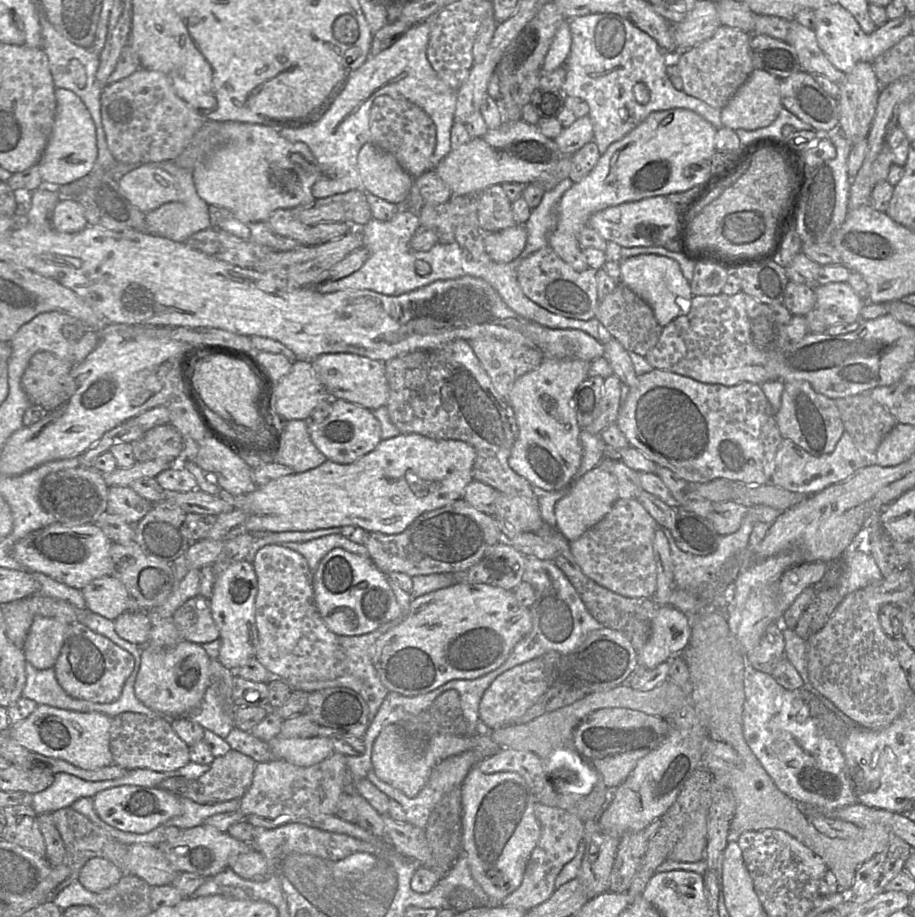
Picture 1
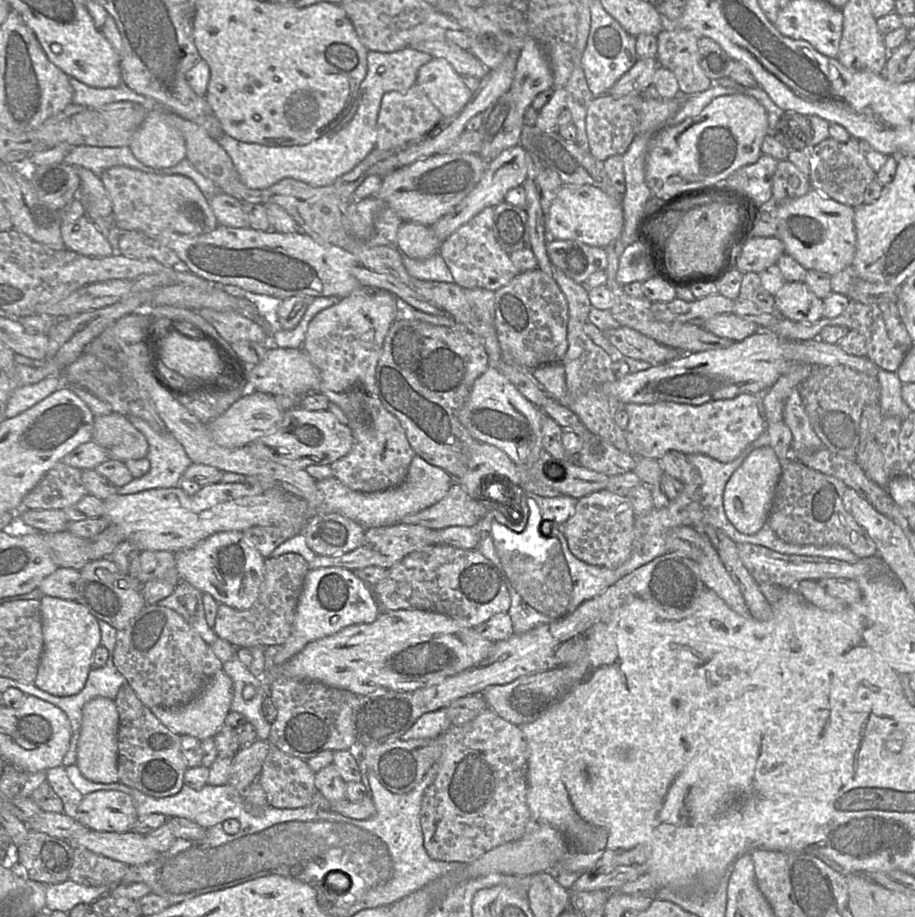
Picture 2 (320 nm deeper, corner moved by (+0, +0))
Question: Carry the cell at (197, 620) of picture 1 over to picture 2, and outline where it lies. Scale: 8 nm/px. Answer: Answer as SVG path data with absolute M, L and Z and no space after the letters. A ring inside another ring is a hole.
M287 553L276 558L269 557L265 559L264 580L259 596L249 609L237 610L225 604L218 605L212 629L219 638L240 648L238 659L247 668L252 663L248 648L282 645L290 636L298 601L310 570L309 564L299 554Z

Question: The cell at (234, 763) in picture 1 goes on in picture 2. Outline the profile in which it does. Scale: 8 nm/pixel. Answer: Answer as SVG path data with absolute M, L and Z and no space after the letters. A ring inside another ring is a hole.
M276 747L267 754L257 781L266 793L268 805L275 808L294 809L308 807L316 791L315 773L307 761L290 756Z

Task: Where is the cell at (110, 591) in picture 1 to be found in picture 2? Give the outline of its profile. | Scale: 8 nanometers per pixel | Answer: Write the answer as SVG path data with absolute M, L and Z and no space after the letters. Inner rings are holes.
M58 567L38 585L43 595L64 600L76 600L80 571L74 568Z

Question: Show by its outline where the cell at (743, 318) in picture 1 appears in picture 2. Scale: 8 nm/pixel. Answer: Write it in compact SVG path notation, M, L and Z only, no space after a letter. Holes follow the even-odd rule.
M626 327L608 329L602 332L609 342L616 347L620 357L629 357L660 365L683 355L681 351L659 344L640 332Z

